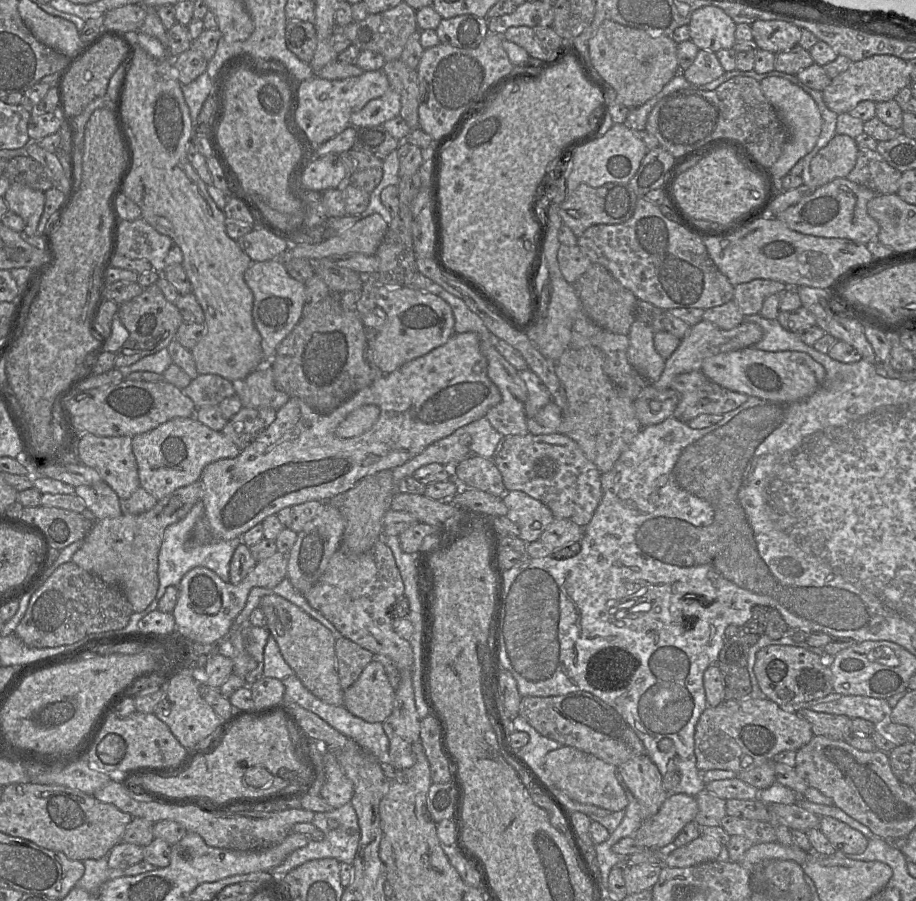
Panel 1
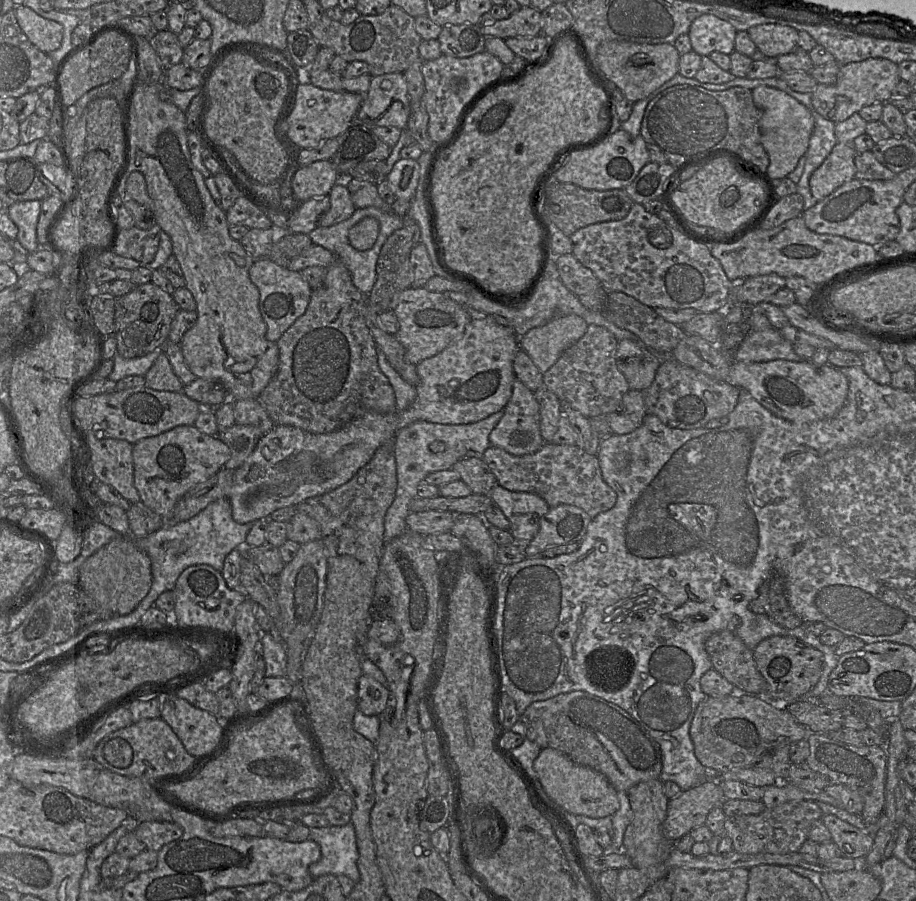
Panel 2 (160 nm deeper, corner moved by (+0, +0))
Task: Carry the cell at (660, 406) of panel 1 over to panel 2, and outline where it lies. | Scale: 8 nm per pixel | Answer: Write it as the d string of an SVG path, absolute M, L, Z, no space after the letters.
M629 390L623 397L620 410L606 414L612 434L628 434L637 429L647 414L643 391Z

